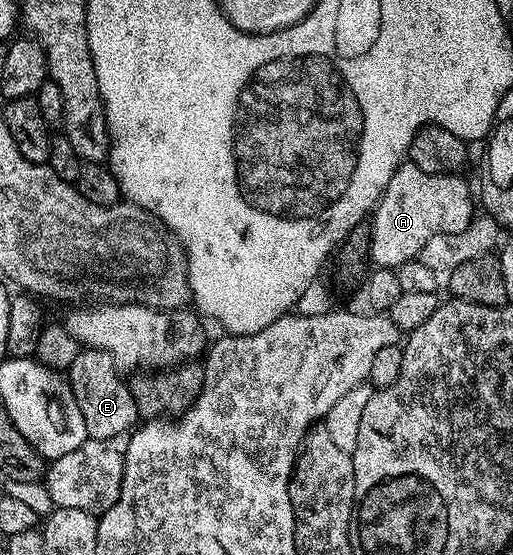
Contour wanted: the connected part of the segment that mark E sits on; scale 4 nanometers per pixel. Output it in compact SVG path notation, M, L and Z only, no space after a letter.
M82 348L75 355L75 363L67 370L69 386L83 411L85 435L88 440L102 441L128 434L138 424L137 404L131 395L126 378L117 370L111 355L102 349Z

